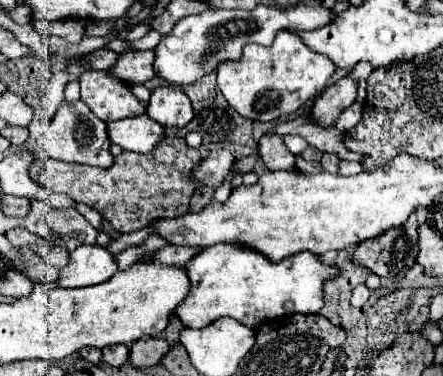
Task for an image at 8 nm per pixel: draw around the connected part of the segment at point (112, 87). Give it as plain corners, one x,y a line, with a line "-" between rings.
90,70
80,78
82,100
104,122
146,114
146,104
132,94
132,86
108,72

